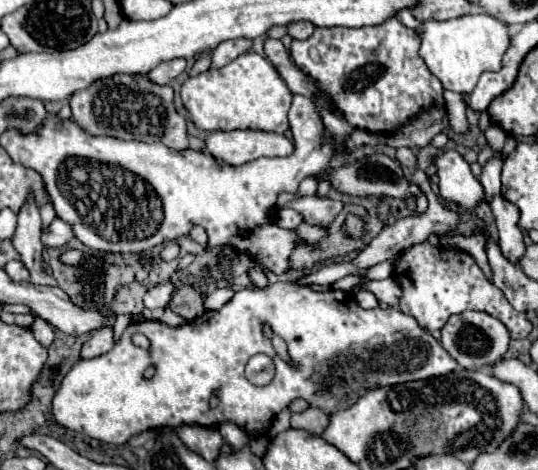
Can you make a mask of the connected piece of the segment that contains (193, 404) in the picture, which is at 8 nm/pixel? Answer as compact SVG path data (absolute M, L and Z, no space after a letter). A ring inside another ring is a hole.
M274 283L264 289L242 289L222 309L206 311L200 319L180 327L166 327L160 321L128 325L120 343L114 345L106 355L82 359L70 369L70 375L62 379L62 387L52 399L52 411L60 427L116 445L122 445L132 435L142 431L178 427L182 423L194 423L200 427L234 423L250 437L264 437L270 431L274 417L294 399L304 399L310 407L322 407L326 415L332 415L334 411L342 411L342 407L350 407L350 403L356 403L362 395L366 395L366 391L372 391L374 387L438 377L454 371L454 367L456 361L450 357L450 353L424 327L420 327L416 319L410 319L410 315L404 315L394 307L366 311L356 303L352 293L334 289L316 293L310 287L298 287L294 283ZM262 321L268 321L272 331L286 341L292 365L276 355L272 341L260 329ZM318 331L322 331L322 343L318 343ZM134 333L142 333L150 339L148 351L132 343ZM256 353L266 353L276 365L276 377L266 387L252 385L244 377L244 365ZM148 367L154 367L154 375L150 379L144 377ZM214 389L220 391L220 403L212 409L208 401Z

